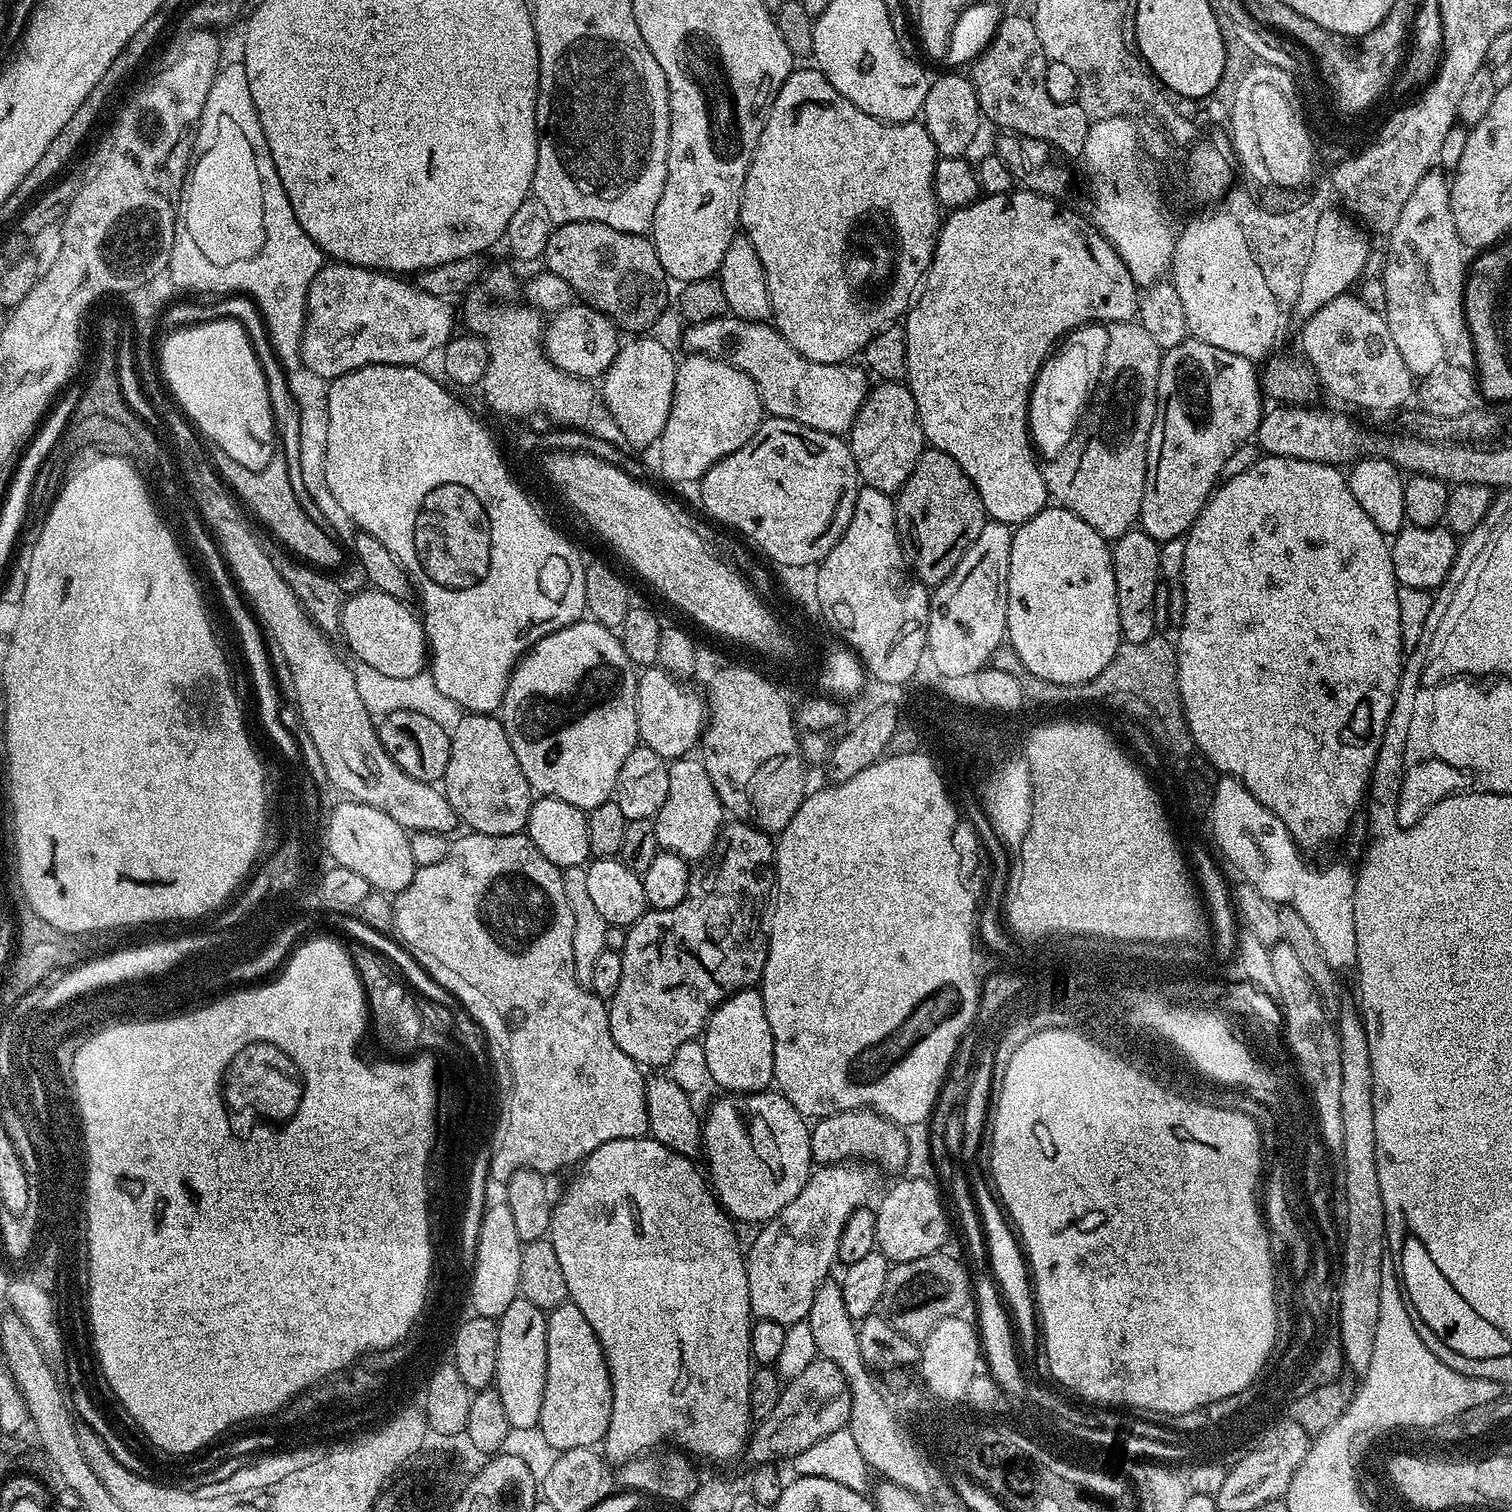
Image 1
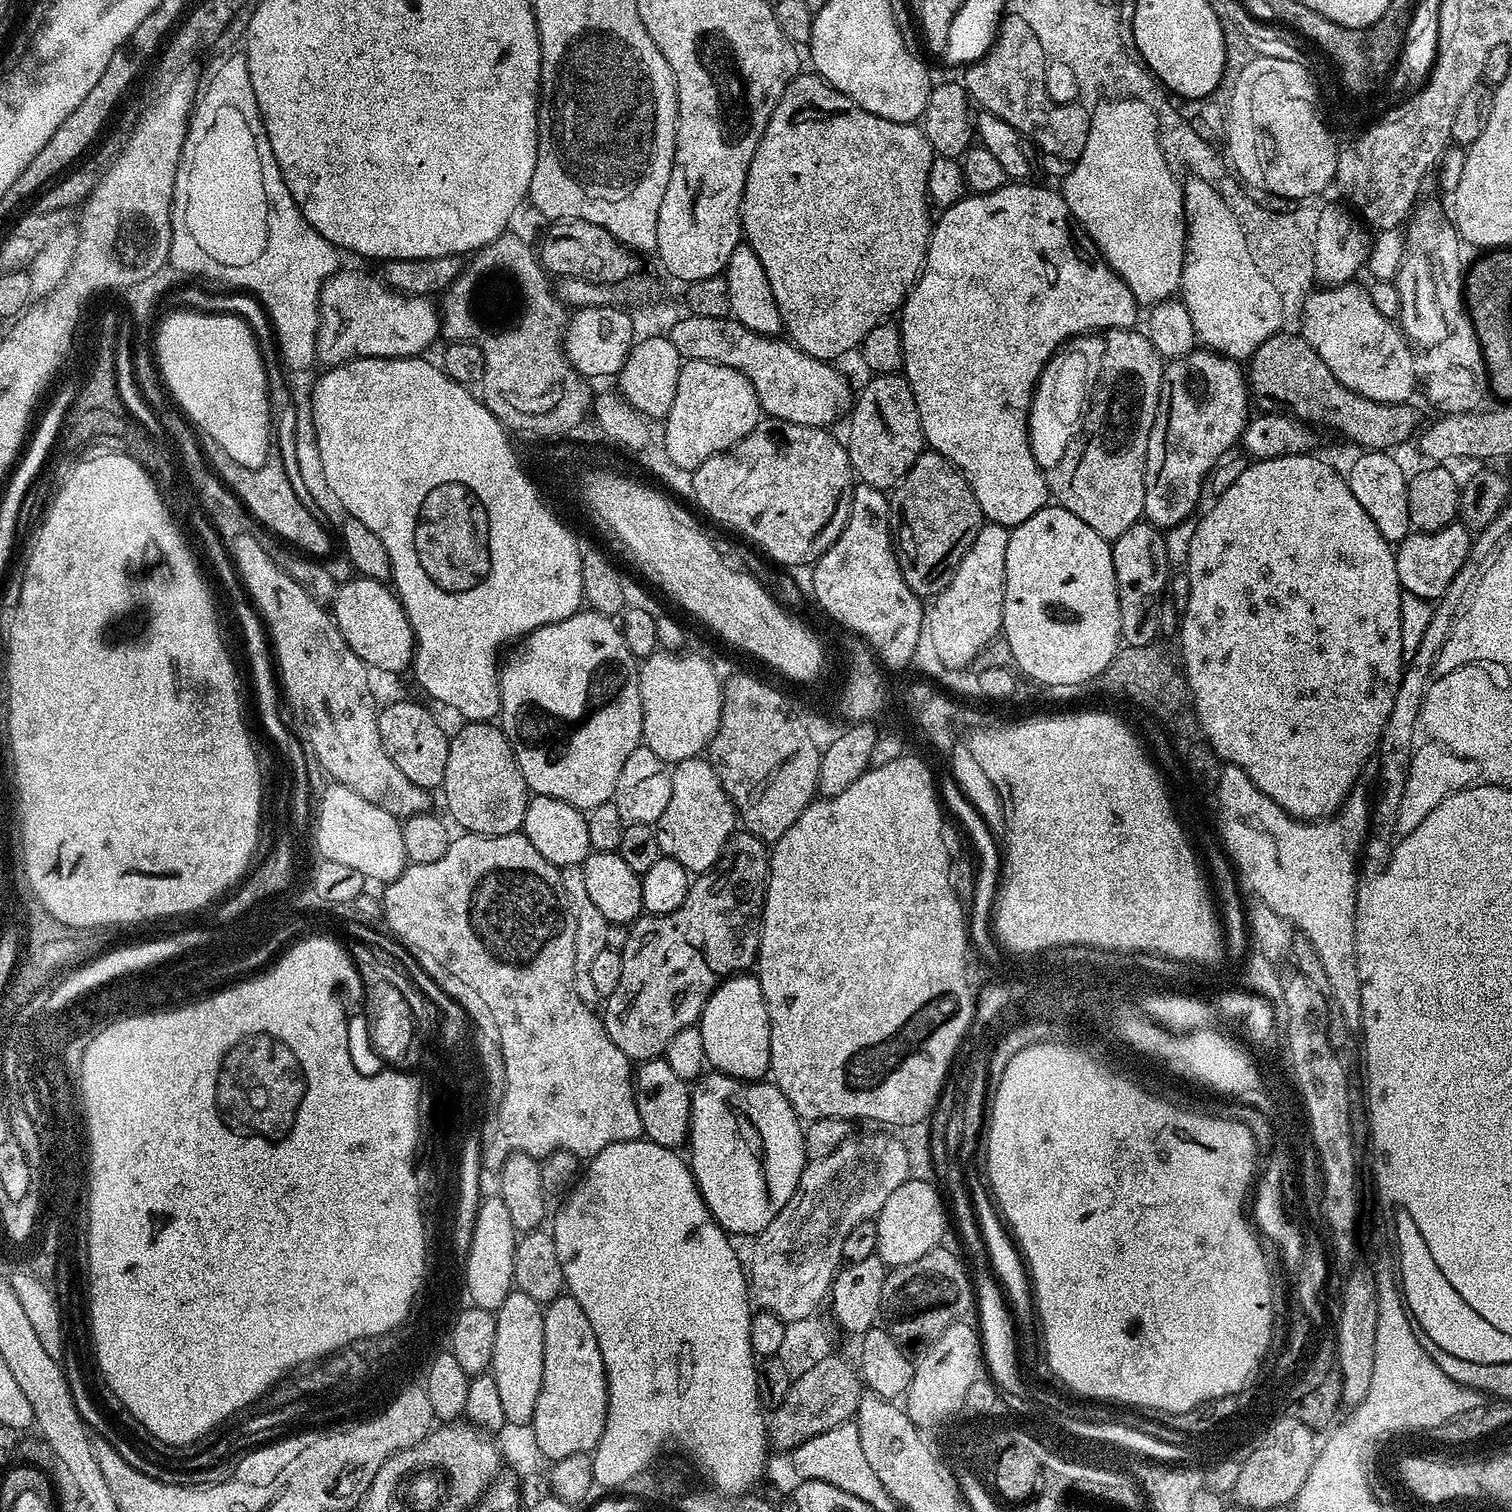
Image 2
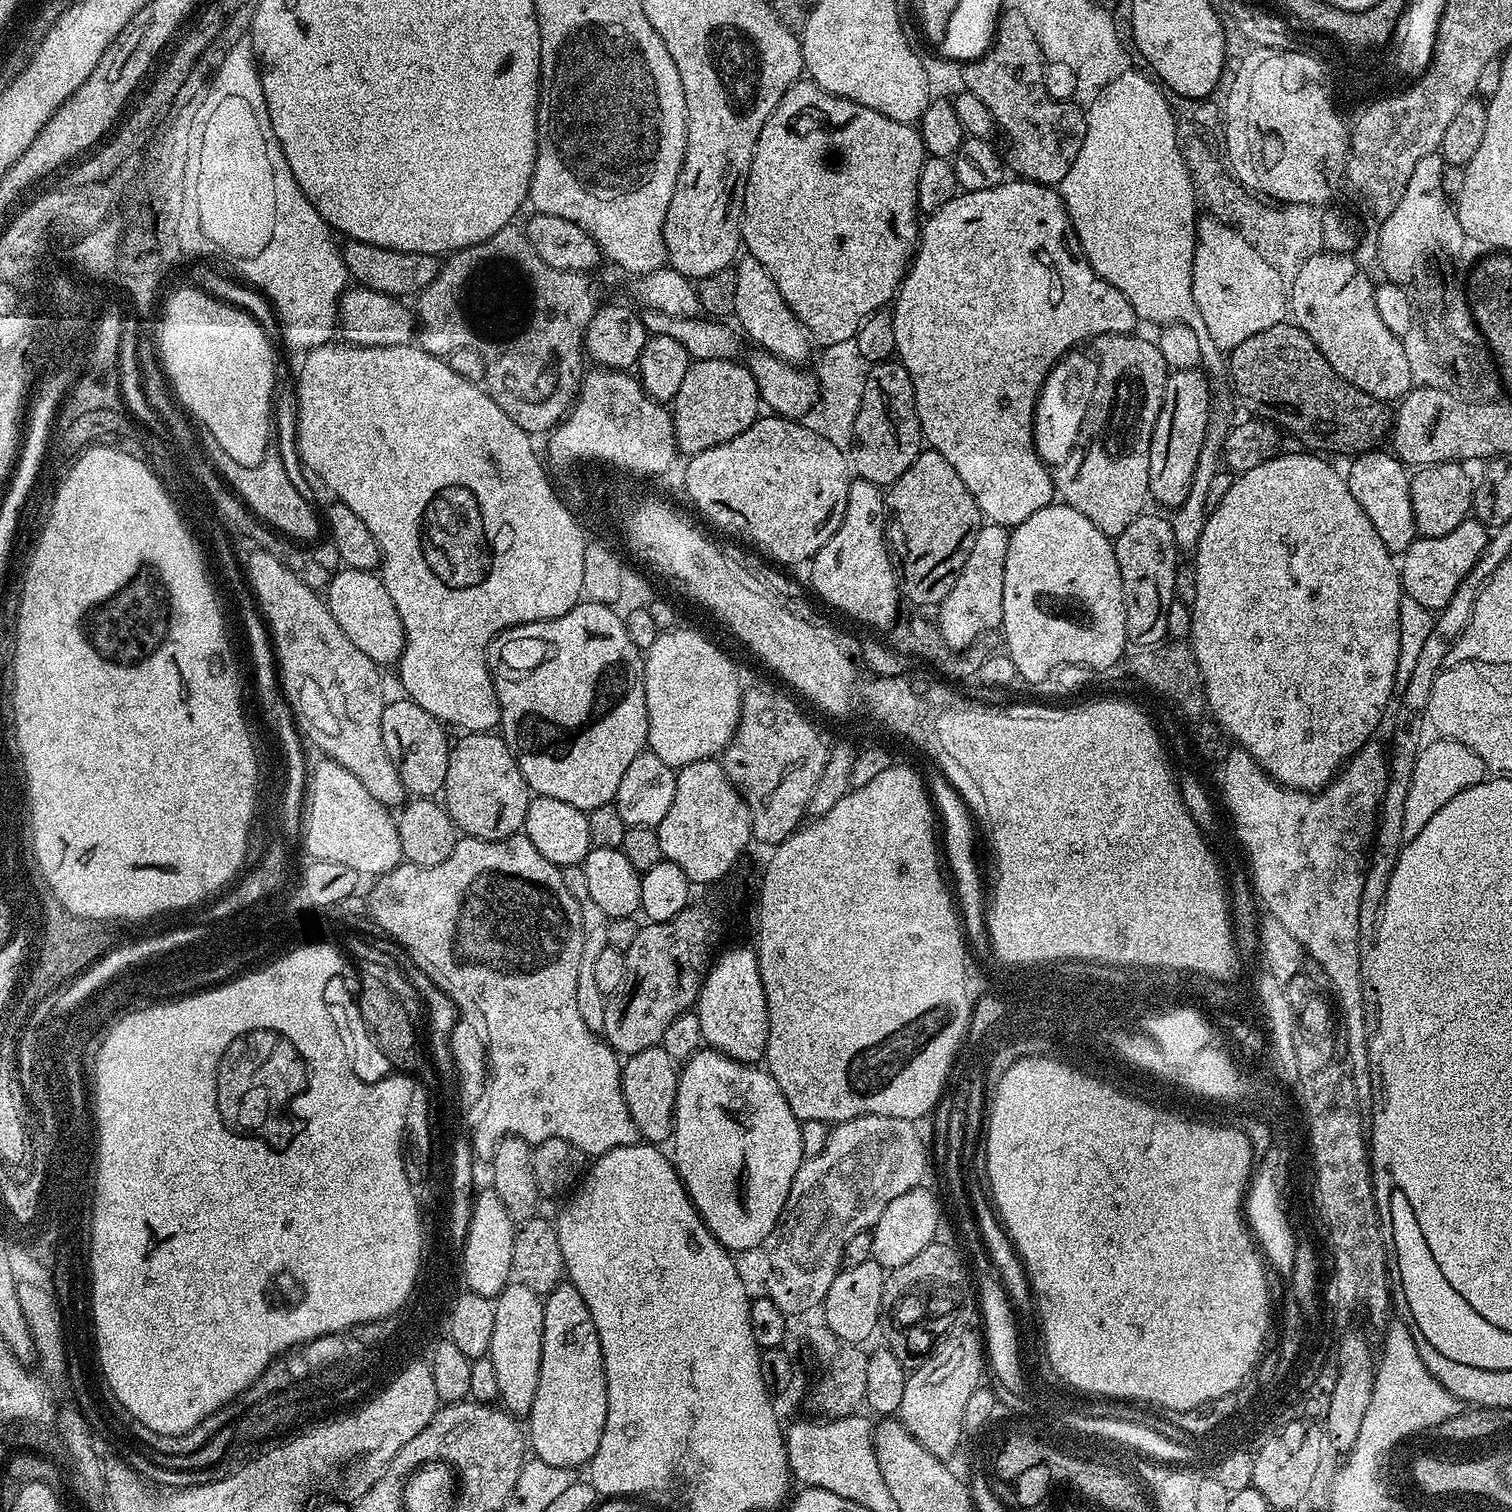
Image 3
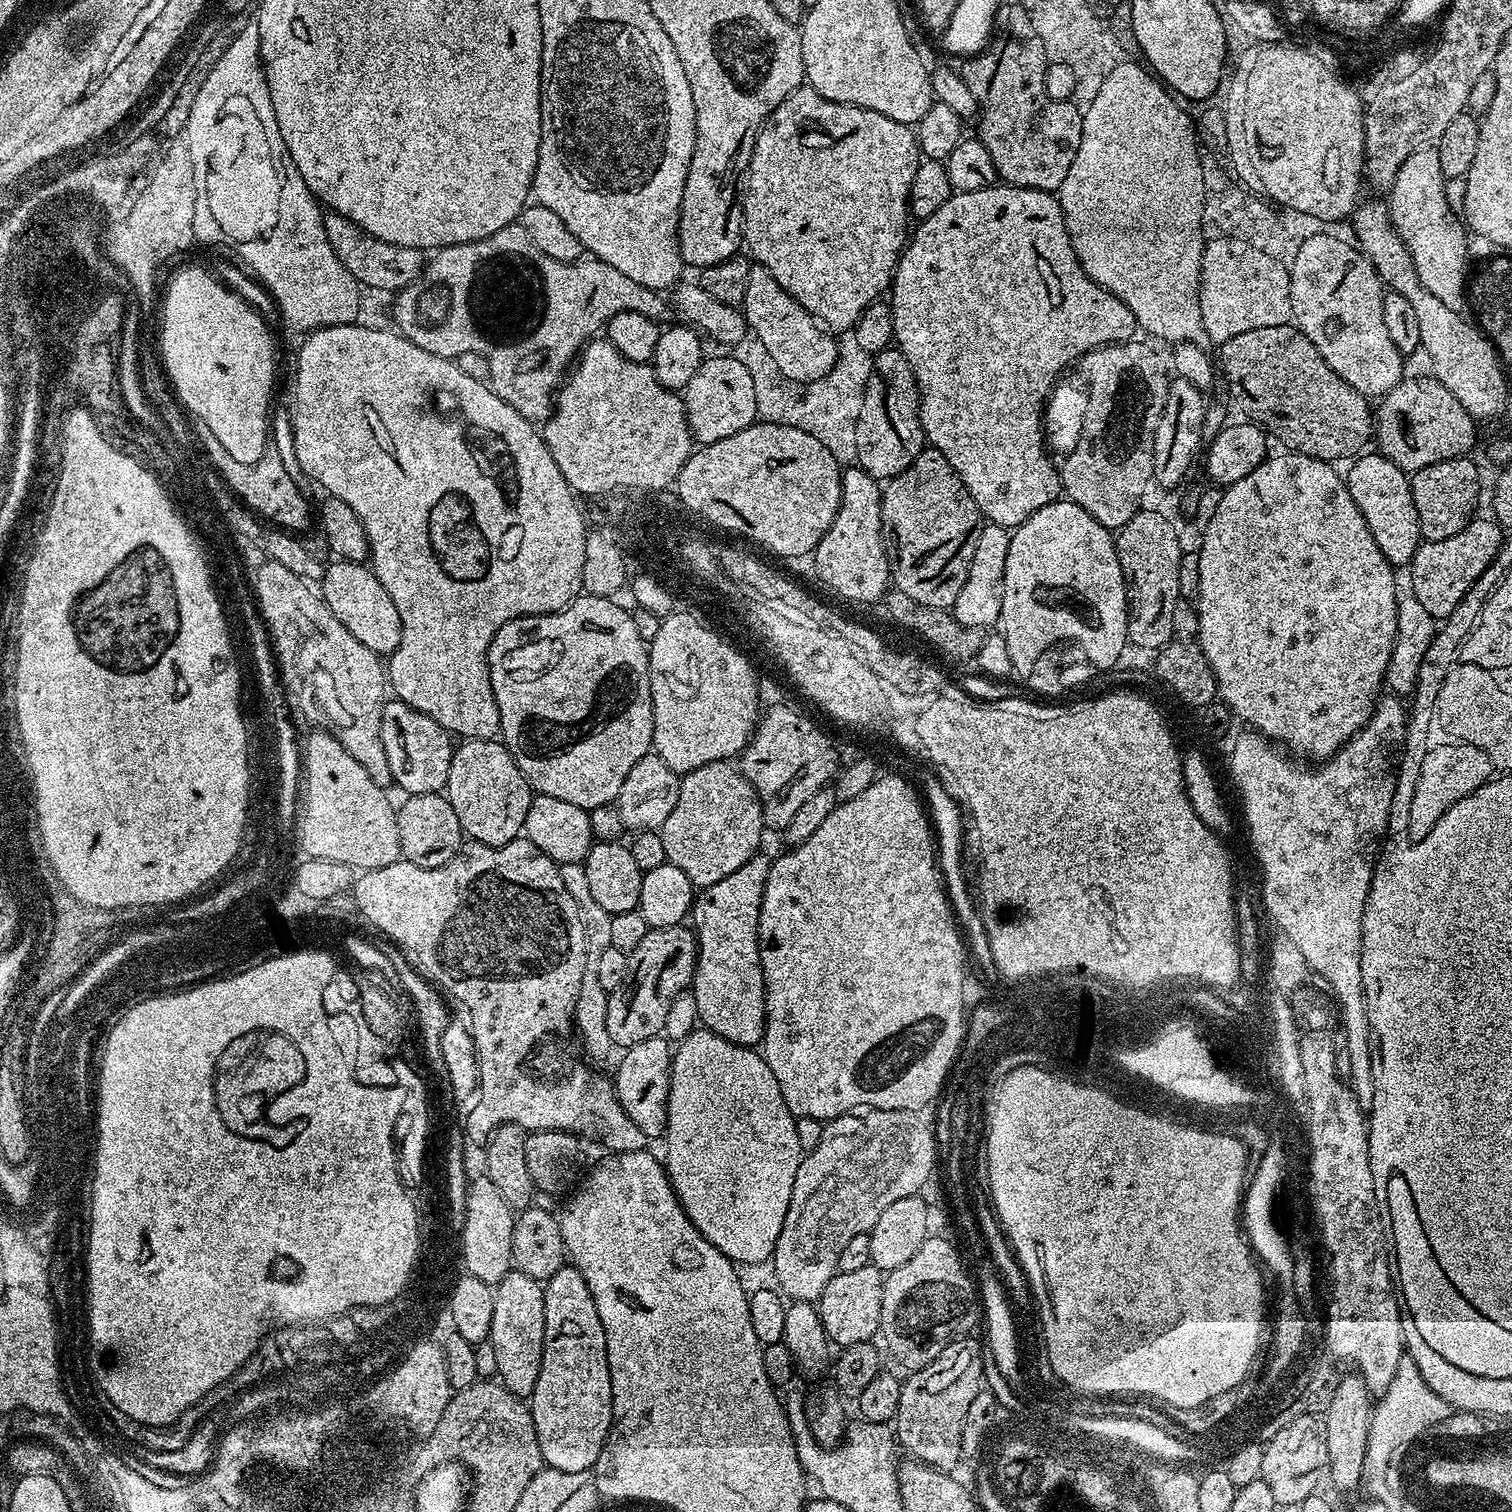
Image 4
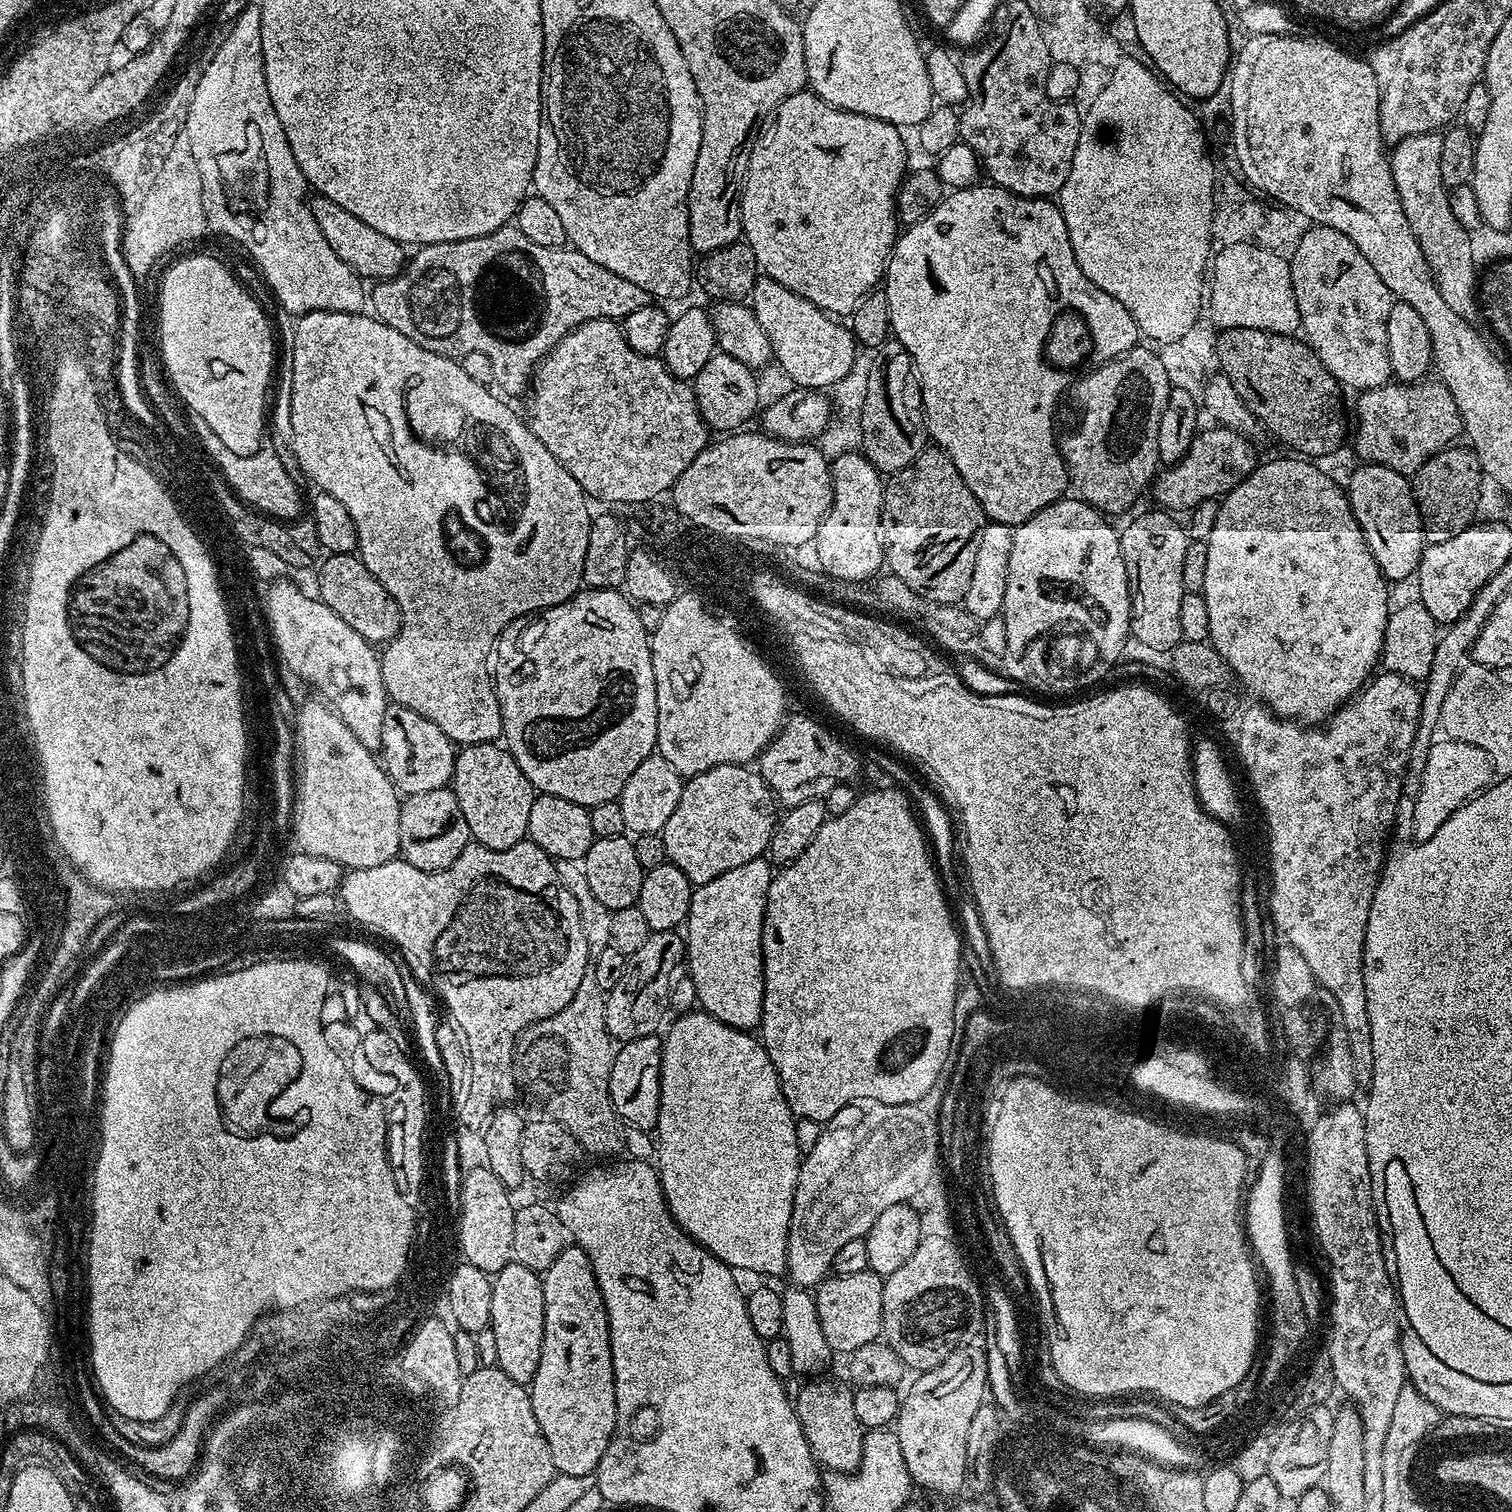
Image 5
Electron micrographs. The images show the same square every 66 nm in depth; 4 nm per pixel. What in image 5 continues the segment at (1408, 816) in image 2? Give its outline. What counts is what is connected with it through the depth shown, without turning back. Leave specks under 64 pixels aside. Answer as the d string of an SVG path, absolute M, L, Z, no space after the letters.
M1430 746L1426 759L1425 772L1421 778L1421 788L1418 790L1417 800L1414 802L1413 838L1417 844L1434 838L1438 826L1454 814L1466 801L1472 800L1479 792L1485 792L1489 787L1488 760L1486 756L1470 746Z

